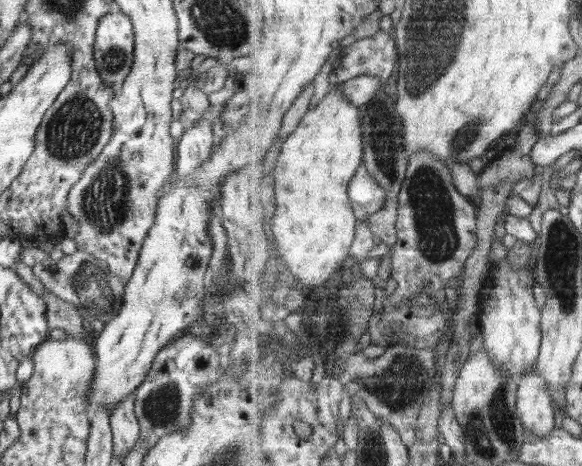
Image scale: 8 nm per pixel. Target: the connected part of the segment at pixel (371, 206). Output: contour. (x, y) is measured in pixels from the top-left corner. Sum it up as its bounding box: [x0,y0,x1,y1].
[350,164,388,222]

